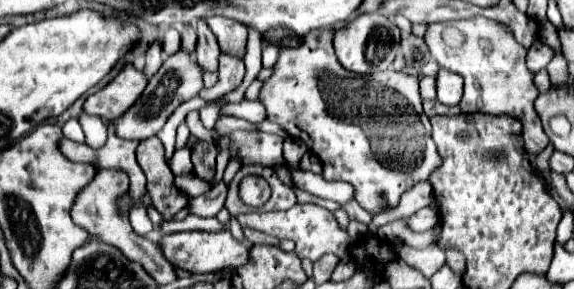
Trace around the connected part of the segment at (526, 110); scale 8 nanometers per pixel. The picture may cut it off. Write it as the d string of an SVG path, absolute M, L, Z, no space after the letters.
M482 16L450 22L450 28L446 28L446 24L428 24L424 40L430 54L442 68L464 78L464 96L458 104L462 112L522 116L524 148L532 154L540 154L544 150L548 136L534 112L534 100L538 98L538 90L532 82L534 74L526 68L526 50L514 40L506 26Z

